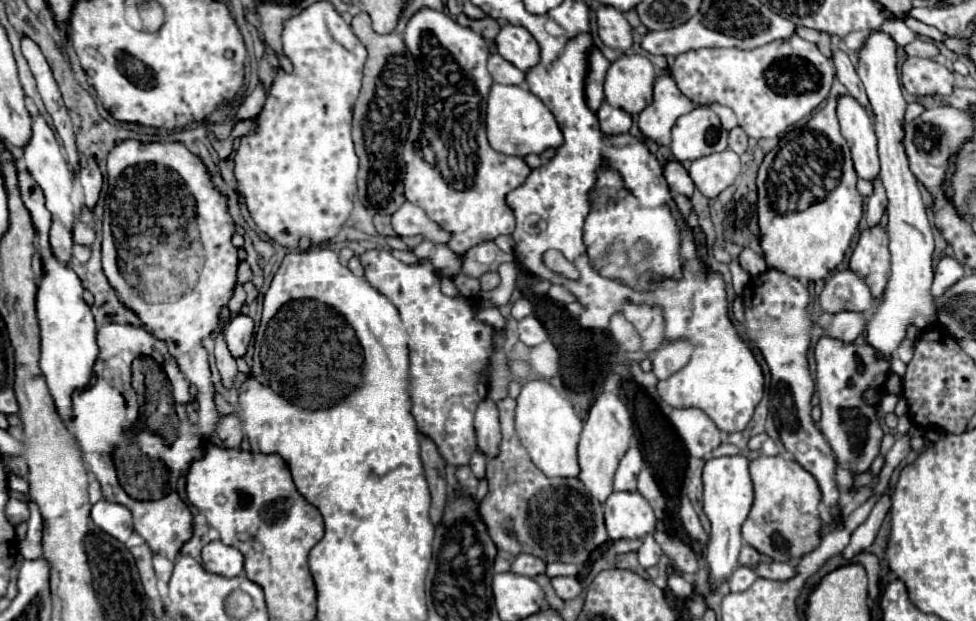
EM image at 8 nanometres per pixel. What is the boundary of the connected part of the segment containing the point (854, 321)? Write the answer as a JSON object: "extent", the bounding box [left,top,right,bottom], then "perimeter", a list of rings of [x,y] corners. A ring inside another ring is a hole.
{"extent":[827,311,865,343],"perimeter":[[[841,311],[833,315],[833,323],[827,329],[829,337],[841,339],[845,343],[853,343],[865,329],[865,317],[857,311]]]}

